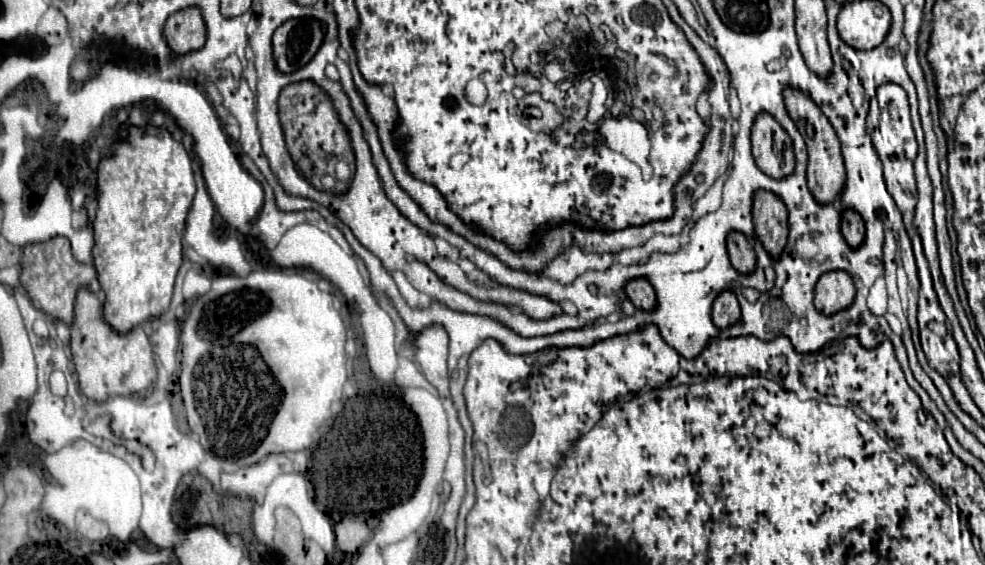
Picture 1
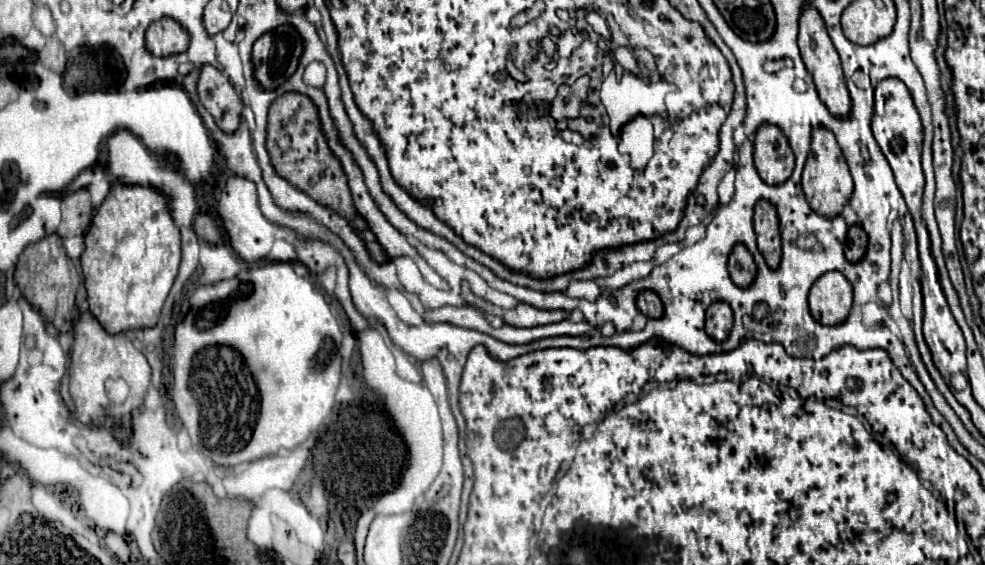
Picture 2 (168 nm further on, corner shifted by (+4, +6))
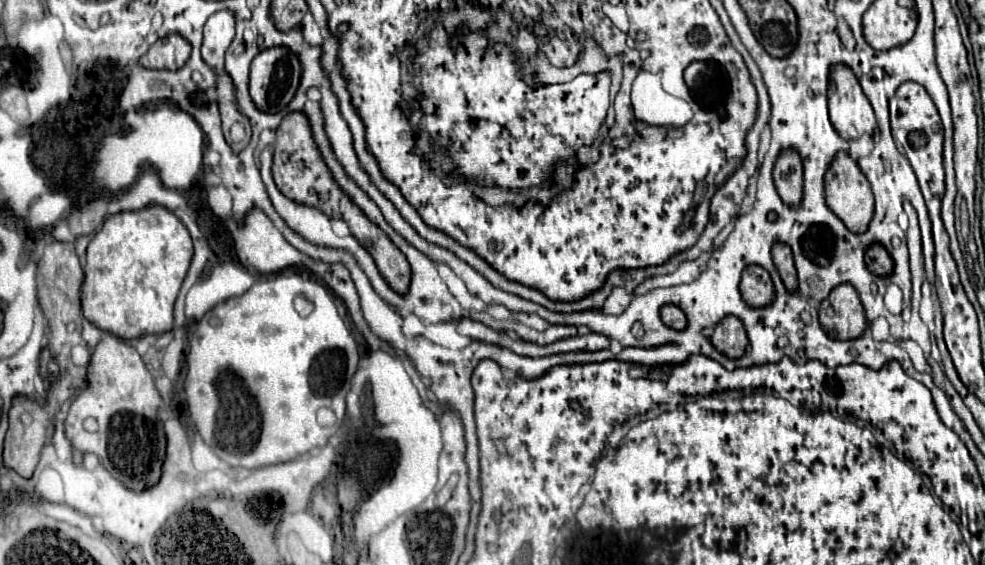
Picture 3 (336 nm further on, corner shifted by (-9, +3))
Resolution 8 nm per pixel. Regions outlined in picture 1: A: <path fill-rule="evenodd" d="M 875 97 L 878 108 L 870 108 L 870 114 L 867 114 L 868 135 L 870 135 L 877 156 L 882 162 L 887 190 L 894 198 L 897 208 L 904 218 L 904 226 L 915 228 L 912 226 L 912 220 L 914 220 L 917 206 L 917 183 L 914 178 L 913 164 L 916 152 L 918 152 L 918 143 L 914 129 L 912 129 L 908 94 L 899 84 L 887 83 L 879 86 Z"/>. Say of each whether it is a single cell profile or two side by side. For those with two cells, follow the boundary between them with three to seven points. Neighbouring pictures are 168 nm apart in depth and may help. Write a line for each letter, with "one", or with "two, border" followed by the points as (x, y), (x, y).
A: one

